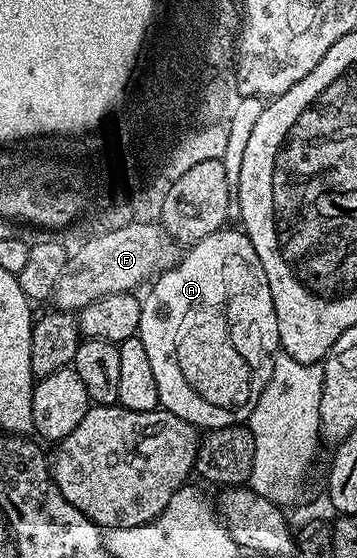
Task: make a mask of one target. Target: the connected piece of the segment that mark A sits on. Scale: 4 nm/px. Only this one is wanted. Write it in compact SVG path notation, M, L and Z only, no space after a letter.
M240 228L220 229L217 233L207 235L206 238L190 244L187 251L189 254L186 257L184 254L177 264L164 270L148 286L148 289L150 288L149 294L144 294L141 302L137 336L140 337L143 347L147 350L151 372L155 374L155 387L159 387L160 408L166 409L168 413L173 413L179 419L197 426L198 430L201 431L218 429L228 425L239 425L248 422L251 411L255 411L255 403L259 403L259 395L263 395L263 387L267 387L267 379L271 379L271 367L275 355L281 349L281 332L275 315L275 303L271 299L271 287L267 283L267 275L263 272L263 263L259 263L259 255L255 255L255 247L251 247L249 236Z

